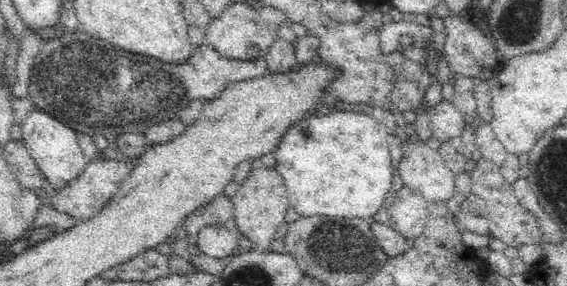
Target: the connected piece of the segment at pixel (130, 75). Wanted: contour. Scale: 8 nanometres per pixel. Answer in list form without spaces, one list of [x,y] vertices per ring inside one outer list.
[[[81,30],[65,32],[60,39],[43,41],[40,51],[34,60],[30,71],[28,98],[48,115],[60,120],[70,128],[80,133],[94,136],[102,134],[106,137],[114,133],[126,133],[136,125],[136,131],[144,131],[148,126],[178,116],[179,110],[190,102],[208,101],[217,97],[224,87],[230,83],[266,74],[268,67],[264,57],[256,60],[236,60],[225,57],[211,46],[202,45],[195,48],[190,60],[182,65],[170,65],[164,61],[153,60],[150,57],[138,57],[136,53],[128,53],[122,49],[114,49],[102,39],[92,39],[88,33]]]

